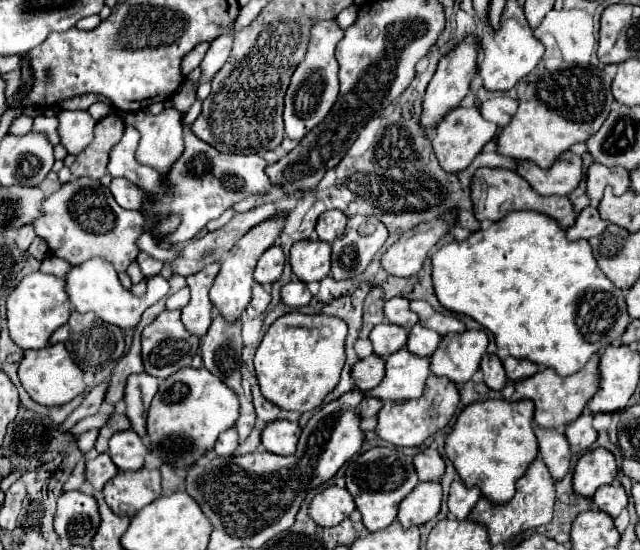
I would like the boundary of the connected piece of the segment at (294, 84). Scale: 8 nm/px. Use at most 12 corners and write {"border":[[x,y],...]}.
{"border":[[336,19],[310,29],[290,79],[284,127],[300,141],[338,95]]}

